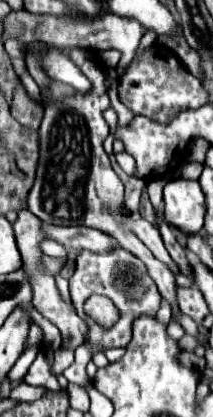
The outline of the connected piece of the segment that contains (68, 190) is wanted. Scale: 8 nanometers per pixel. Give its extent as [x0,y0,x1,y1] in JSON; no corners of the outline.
[25,43,177,311]

